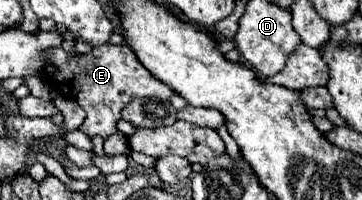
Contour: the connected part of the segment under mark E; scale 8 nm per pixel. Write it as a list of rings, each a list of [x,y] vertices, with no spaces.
[[[105,44],[93,48],[89,54],[73,54],[73,56],[67,54],[63,48],[55,48],[45,58],[43,78],[61,96],[75,100],[87,112],[79,130],[89,138],[101,136],[103,140],[107,140],[113,134],[121,134],[117,130],[117,122],[121,120],[121,110],[127,104],[131,104],[133,98],[143,96],[143,98],[171,100],[175,94],[167,84],[151,76],[151,72],[139,62],[135,52],[127,44],[123,46]]]

